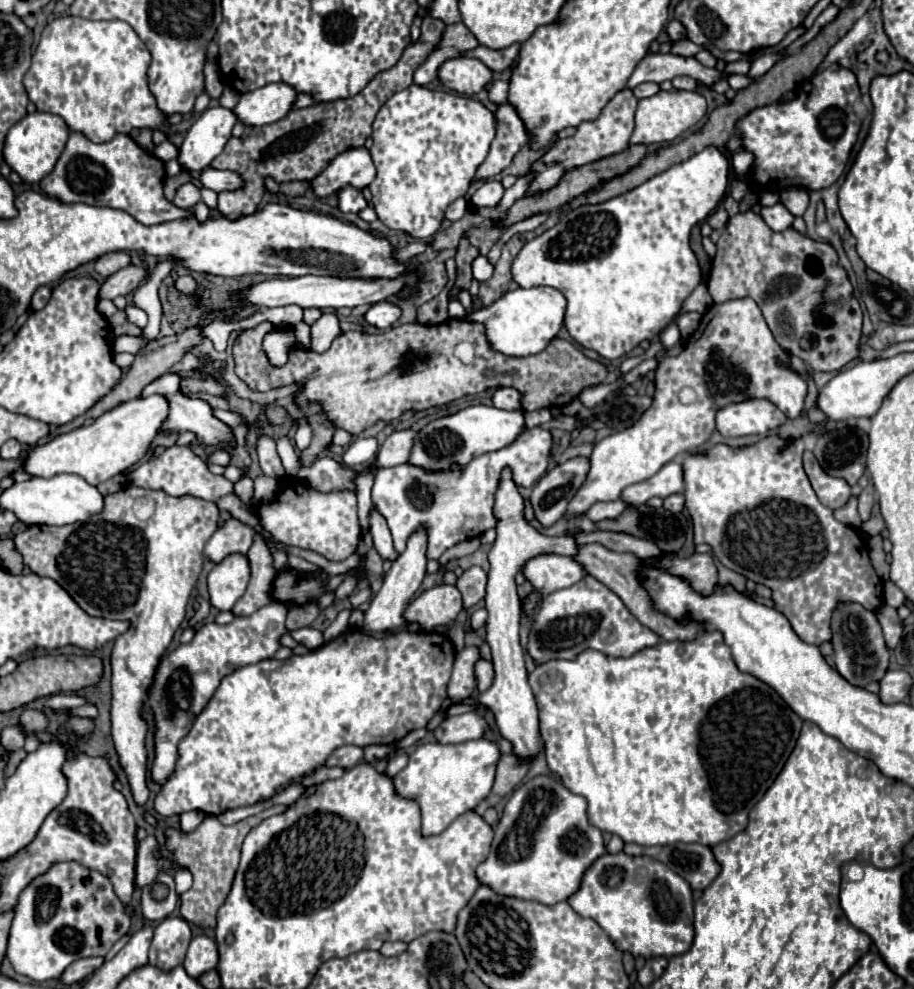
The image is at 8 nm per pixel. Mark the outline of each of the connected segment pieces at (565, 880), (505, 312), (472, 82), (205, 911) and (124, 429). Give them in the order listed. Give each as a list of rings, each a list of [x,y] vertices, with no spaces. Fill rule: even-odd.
[[[538,775],[522,783],[508,799],[490,855],[476,867],[476,879],[504,897],[556,905],[578,891],[584,871],[604,853],[602,831],[588,823],[586,799],[568,791],[558,775]]]
[[[530,287],[506,291],[492,305],[482,307],[468,315],[470,321],[480,321],[486,327],[486,339],[494,351],[510,357],[528,357],[546,349],[546,345],[558,335],[564,323],[566,297],[554,287]]]
[[[454,57],[438,67],[438,79],[456,93],[476,95],[488,81],[492,81],[492,71],[480,59]]]
[[[274,805],[234,825],[222,825],[218,819],[204,819],[192,833],[184,833],[182,829],[172,829],[172,827],[164,829],[170,861],[174,861],[182,869],[188,869],[194,877],[192,887],[180,895],[180,913],[188,923],[194,923],[198,927],[212,927],[212,929],[216,927],[216,913],[224,905],[234,881],[234,873],[238,869],[242,839],[248,835],[250,827],[256,827],[262,819],[270,815],[278,815],[282,811],[286,811],[286,805]]]
[[[150,395],[146,399],[136,397],[130,403],[122,403],[122,407],[116,407],[114,411],[108,411],[106,415],[98,417],[92,425],[60,433],[48,443],[26,447],[22,471],[34,477],[74,473],[90,485],[97,486],[114,475],[124,473],[126,469],[132,469],[140,459],[146,457],[158,435],[158,427],[162,425],[162,419],[166,419],[166,415],[168,403],[166,399],[162,399],[162,395]]]

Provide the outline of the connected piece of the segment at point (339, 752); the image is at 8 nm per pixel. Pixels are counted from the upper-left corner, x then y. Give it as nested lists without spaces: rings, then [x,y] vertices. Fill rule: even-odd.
[[[342,745],[342,747],[338,747],[332,755],[330,755],[330,759],[326,761],[326,765],[328,767],[334,767],[334,765],[338,765],[338,767],[344,767],[344,769],[350,769],[350,767],[354,767],[356,763],[360,763],[362,761],[362,747],[358,747],[358,745]]]

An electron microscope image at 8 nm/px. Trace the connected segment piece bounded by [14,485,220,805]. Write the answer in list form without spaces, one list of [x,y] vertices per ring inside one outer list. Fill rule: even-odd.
[[[124,485],[120,491],[104,497],[104,509],[92,515],[86,523],[50,527],[50,525],[28,525],[24,531],[16,533],[14,549],[22,555],[24,565],[30,571],[54,579],[62,585],[72,599],[94,617],[106,619],[128,619],[130,629],[114,641],[112,649],[112,737],[116,751],[120,755],[120,763],[130,779],[130,787],[138,805],[146,805],[148,787],[146,787],[146,723],[140,719],[138,711],[146,701],[146,691],[154,679],[156,665],[170,645],[174,631],[184,621],[186,603],[190,593],[198,581],[204,557],[204,545],[218,529],[220,509],[216,503],[182,495],[170,497],[164,491],[142,489],[134,485]],[[142,497],[154,501],[154,513],[148,519],[138,519],[134,513],[134,503]]]

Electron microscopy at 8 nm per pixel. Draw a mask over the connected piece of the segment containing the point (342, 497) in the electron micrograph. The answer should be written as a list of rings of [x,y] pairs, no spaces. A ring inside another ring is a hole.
[[[290,477],[288,485],[282,481],[276,499],[272,503],[260,505],[256,515],[262,529],[268,529],[272,537],[284,545],[296,545],[316,551],[330,561],[344,561],[346,557],[356,553],[360,539],[360,521],[357,497],[352,491],[318,493],[306,487],[302,481]]]

